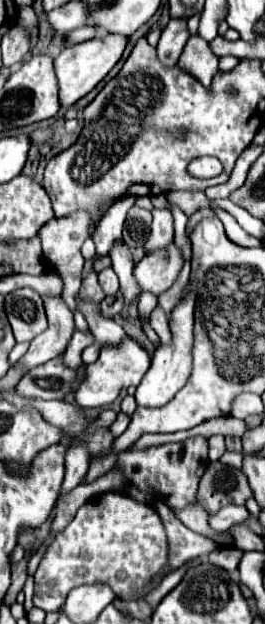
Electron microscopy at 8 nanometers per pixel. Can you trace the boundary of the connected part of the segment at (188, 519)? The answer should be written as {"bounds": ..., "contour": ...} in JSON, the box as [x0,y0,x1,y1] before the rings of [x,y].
{"bounds":[172,504,218,538],"contour":[[[196,504],[196,506],[186,506],[184,510],[172,510],[172,512],[174,512],[174,516],[176,516],[184,526],[188,526],[190,530],[196,530],[198,534],[208,536],[208,538],[216,538],[216,536],[218,536],[218,532],[208,526],[208,512],[206,512],[200,504]]]}

